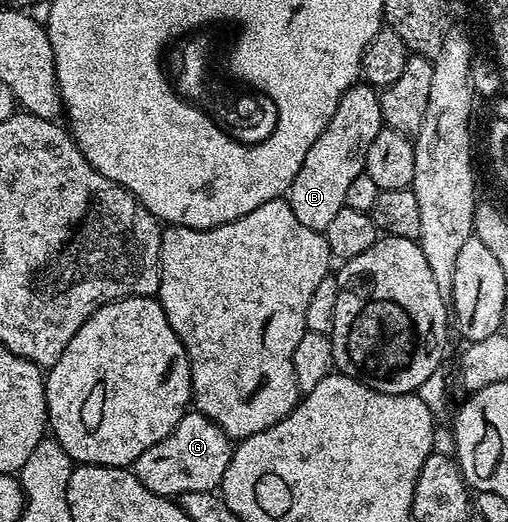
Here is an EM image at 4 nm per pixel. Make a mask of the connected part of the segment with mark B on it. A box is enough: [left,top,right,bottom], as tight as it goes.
[288,82,382,233]

